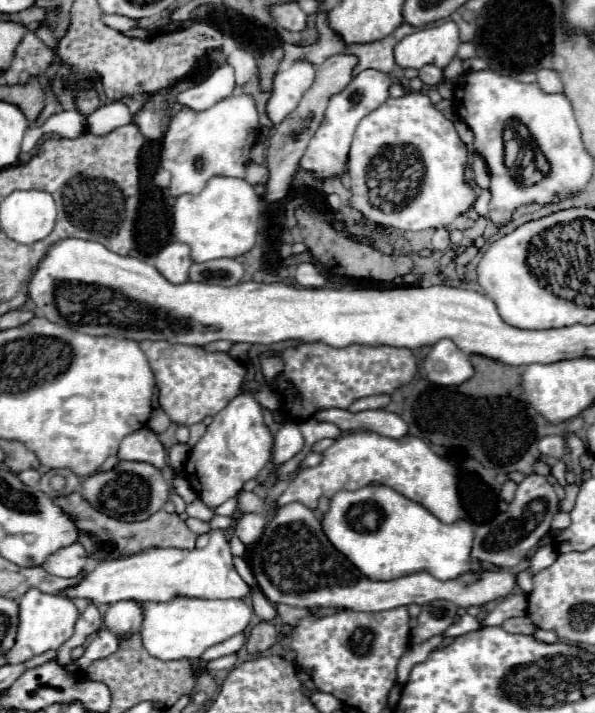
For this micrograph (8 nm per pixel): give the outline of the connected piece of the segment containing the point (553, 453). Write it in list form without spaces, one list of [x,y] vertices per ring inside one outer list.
[[[557,435],[543,437],[541,443],[539,443],[539,451],[541,451],[541,455],[551,457],[551,459],[563,459],[565,449],[567,449],[565,439],[563,439],[563,437],[557,437]]]

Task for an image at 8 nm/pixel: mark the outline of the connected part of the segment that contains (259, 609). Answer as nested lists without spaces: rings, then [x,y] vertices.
[[[251,593],[251,597],[253,597],[253,611],[261,615],[263,621],[273,621],[277,617],[275,605],[263,593]]]

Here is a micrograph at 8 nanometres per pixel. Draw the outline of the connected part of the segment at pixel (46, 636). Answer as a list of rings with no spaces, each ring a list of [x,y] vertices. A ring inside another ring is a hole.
[[[29,589],[19,599],[19,631],[13,649],[7,653],[9,663],[23,663],[47,649],[59,649],[73,635],[77,617],[79,611],[69,597],[49,595],[39,589]]]

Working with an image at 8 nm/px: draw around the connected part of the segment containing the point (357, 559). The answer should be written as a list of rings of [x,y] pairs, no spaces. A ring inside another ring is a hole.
[[[369,485],[357,491],[335,493],[331,497],[329,511],[323,513],[321,527],[331,545],[341,551],[363,575],[369,575],[369,579],[399,579],[401,575],[409,575],[413,571],[429,571],[437,579],[455,579],[465,571],[481,567],[481,563],[471,561],[469,557],[473,529],[467,521],[445,525],[425,507],[385,485]]]

